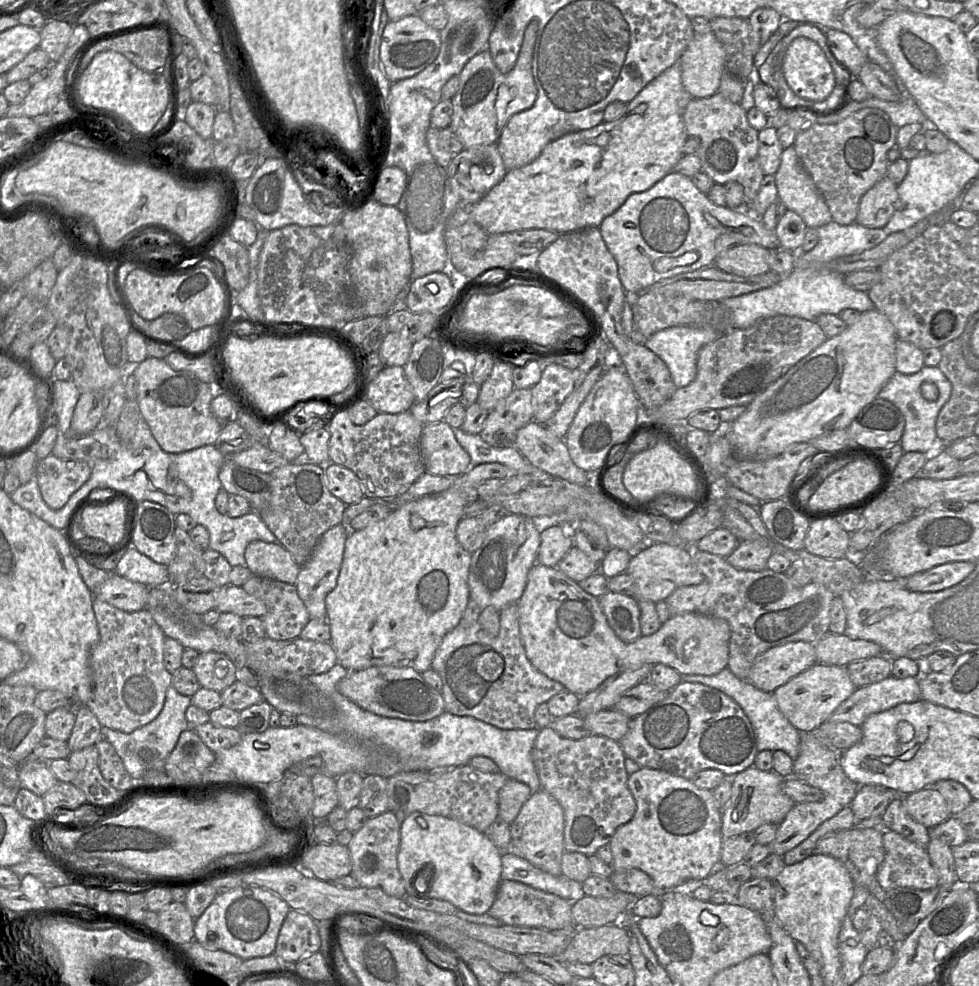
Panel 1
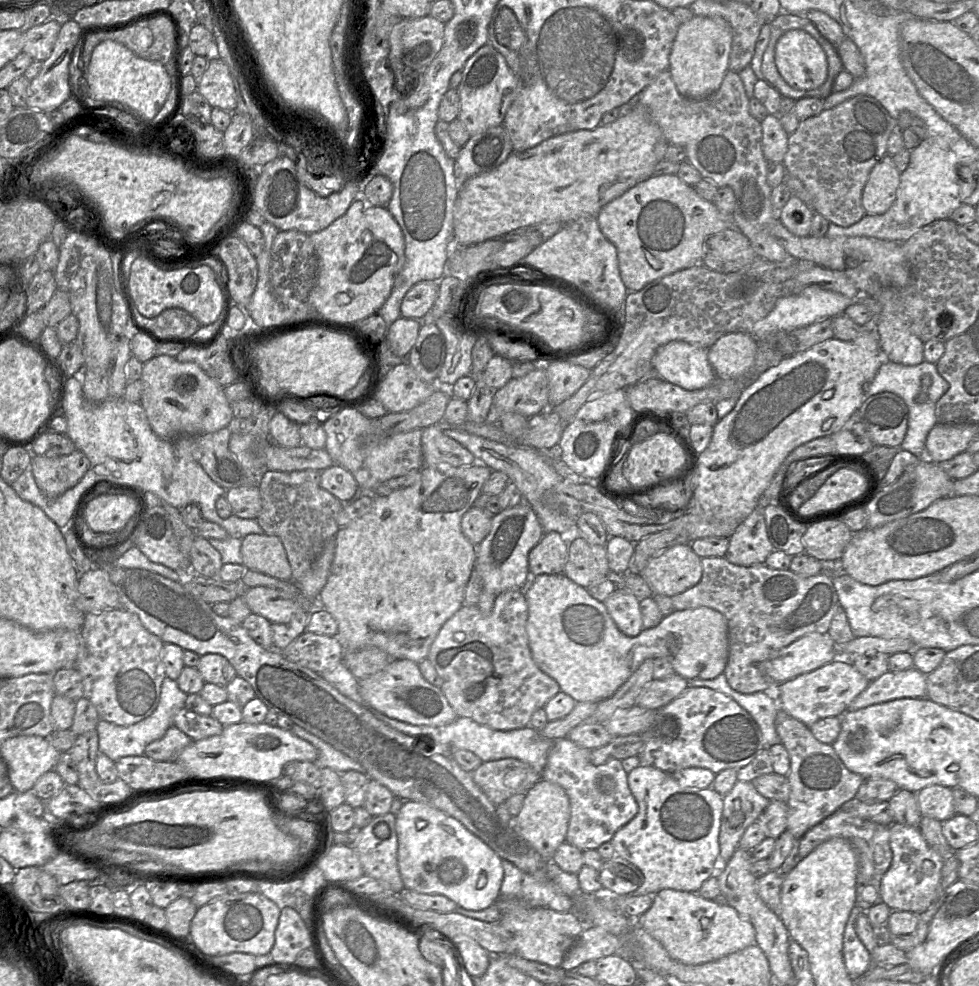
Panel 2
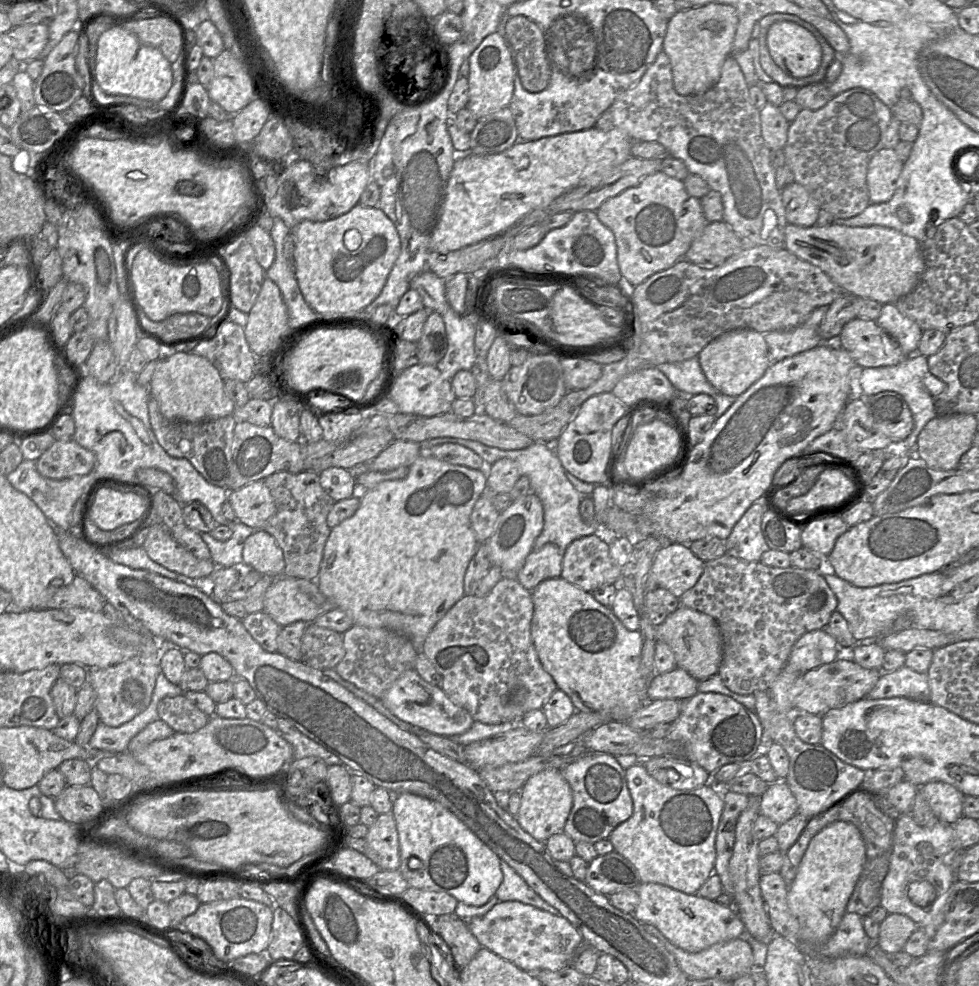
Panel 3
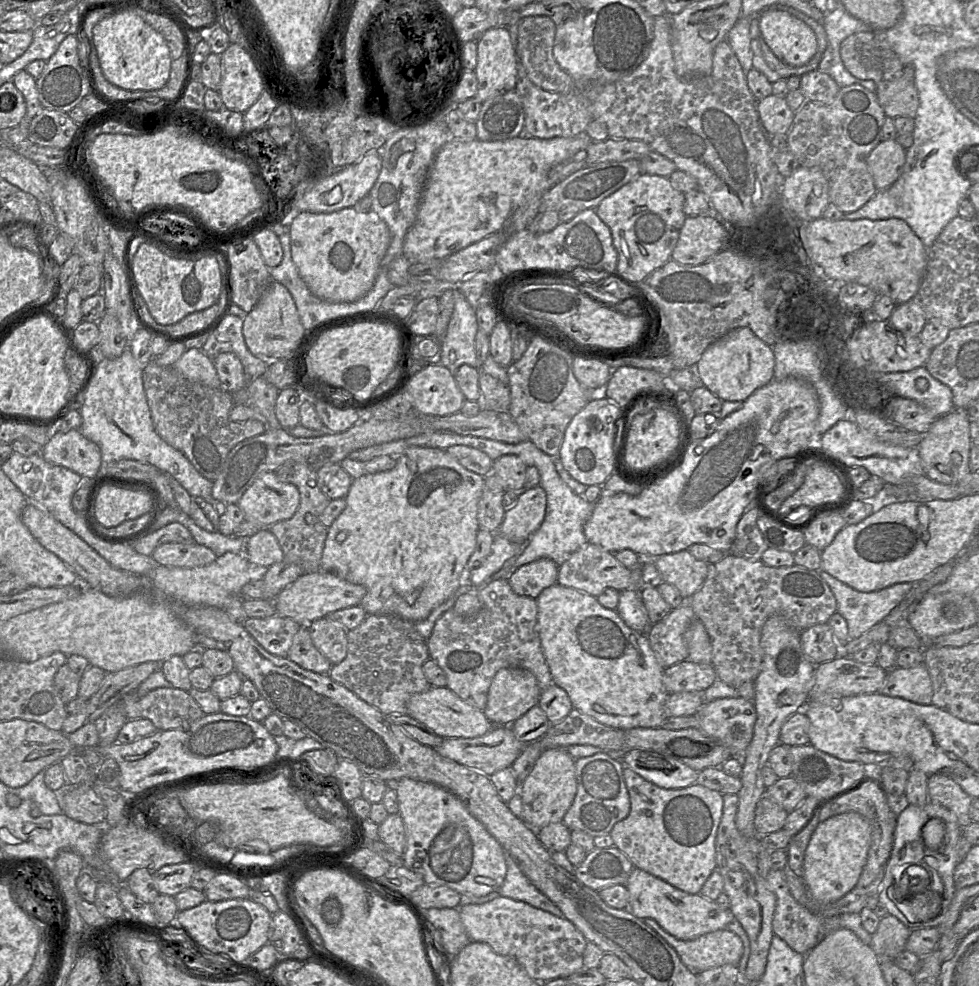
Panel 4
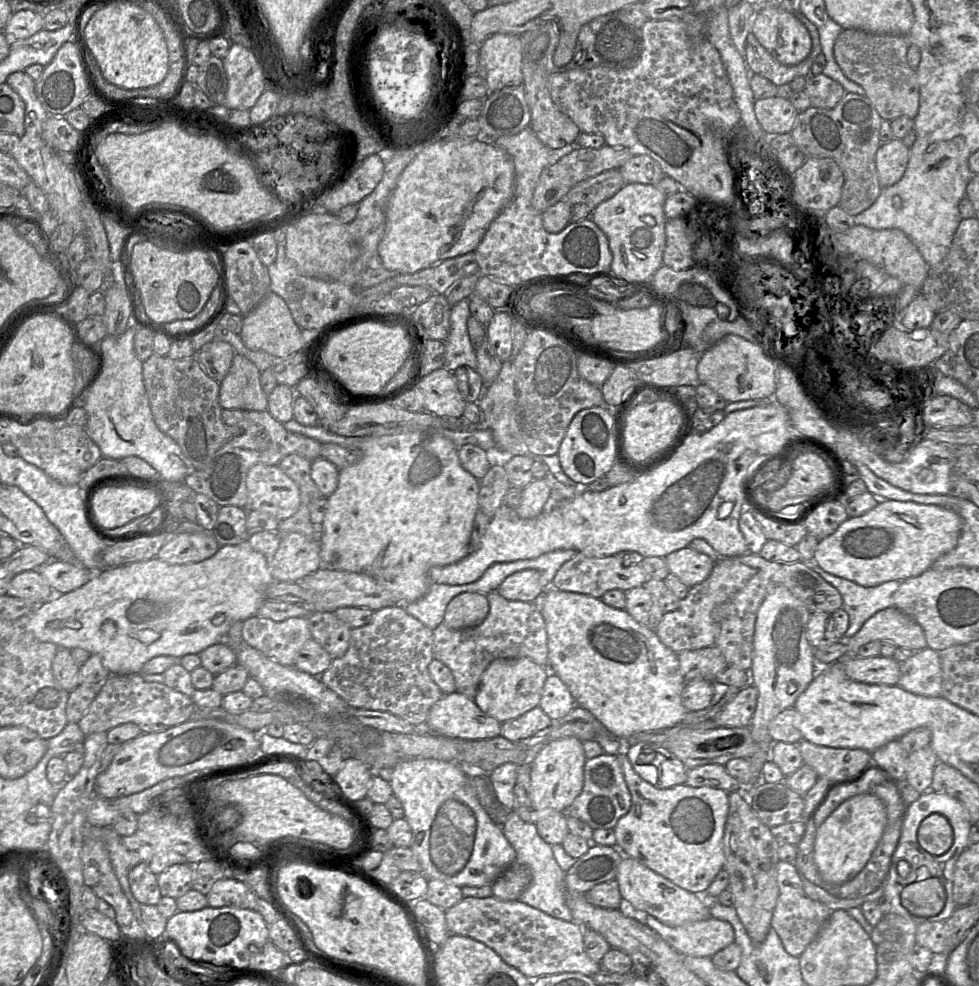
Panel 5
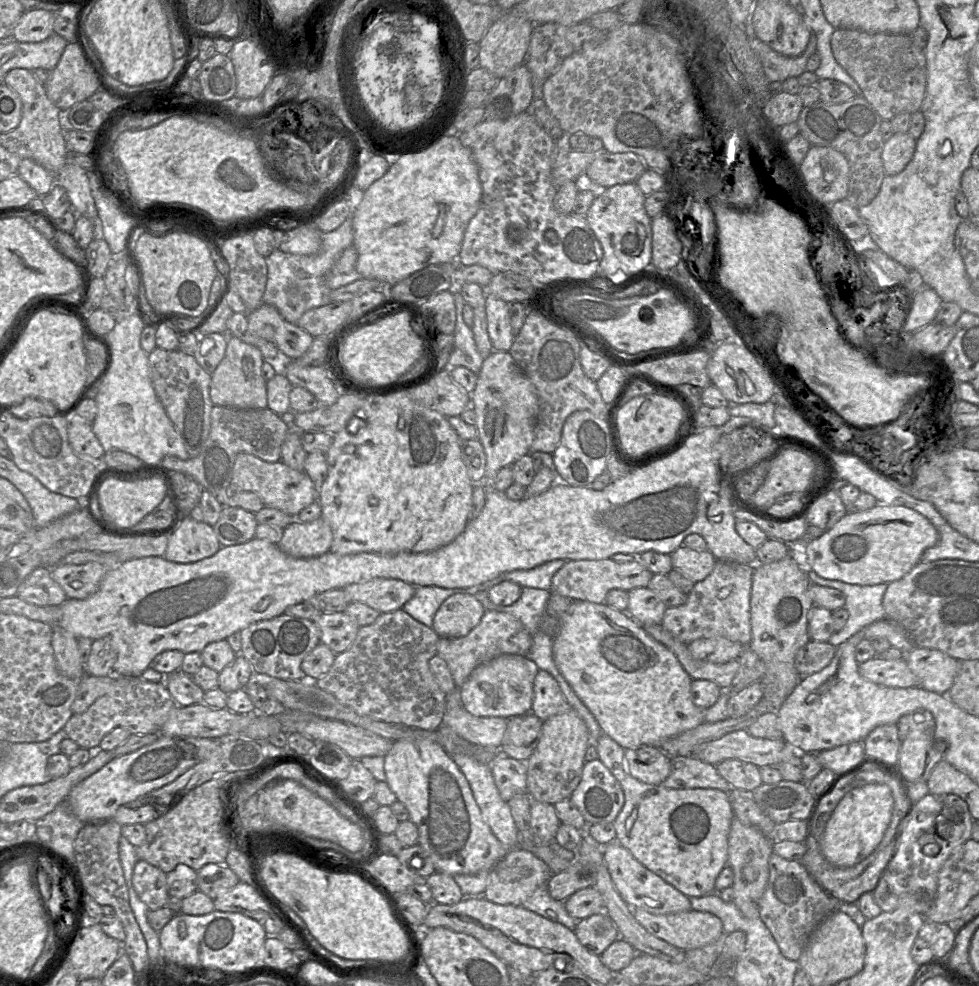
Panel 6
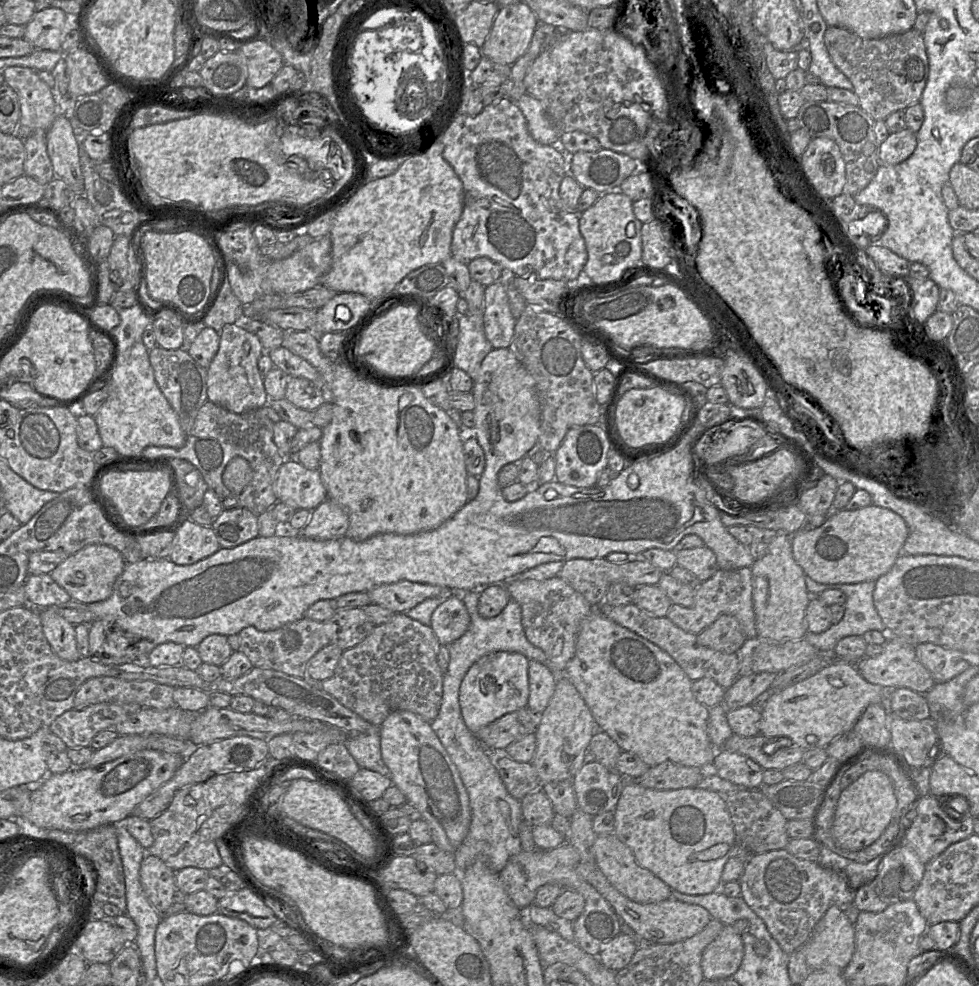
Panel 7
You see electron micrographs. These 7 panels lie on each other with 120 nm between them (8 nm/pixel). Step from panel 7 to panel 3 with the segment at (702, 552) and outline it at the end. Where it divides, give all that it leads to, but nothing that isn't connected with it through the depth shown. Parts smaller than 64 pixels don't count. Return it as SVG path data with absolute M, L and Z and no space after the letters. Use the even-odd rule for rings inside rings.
M664 542L654 557L650 572L655 576L658 587L664 588L680 598L686 591L695 586L704 571L704 567L705 562L691 551L688 544Z

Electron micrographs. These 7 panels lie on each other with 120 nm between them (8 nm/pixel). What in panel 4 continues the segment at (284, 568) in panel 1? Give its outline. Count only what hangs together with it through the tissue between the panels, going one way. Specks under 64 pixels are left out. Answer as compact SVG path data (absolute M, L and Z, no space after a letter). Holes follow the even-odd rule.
M261 529L246 540L244 555L251 565L266 568L283 560L283 551L269 529Z

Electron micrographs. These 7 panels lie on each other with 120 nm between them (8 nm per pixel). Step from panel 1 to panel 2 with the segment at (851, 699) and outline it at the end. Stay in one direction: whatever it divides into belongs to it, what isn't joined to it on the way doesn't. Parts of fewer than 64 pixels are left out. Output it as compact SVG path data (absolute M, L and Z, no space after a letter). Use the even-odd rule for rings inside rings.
M915 667L900 672L887 671L871 681L847 710L854 711L900 698L924 698L926 695L926 675Z

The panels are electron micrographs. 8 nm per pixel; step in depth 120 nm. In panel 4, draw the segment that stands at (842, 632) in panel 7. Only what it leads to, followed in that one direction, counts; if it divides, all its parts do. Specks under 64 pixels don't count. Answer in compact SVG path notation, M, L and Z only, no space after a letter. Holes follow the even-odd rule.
M823 569L817 571L819 571L821 577L827 582L836 598L837 613L842 615L847 621L850 640L859 638L881 622L902 602L913 587L912 583L904 582L874 592L860 592L839 581Z

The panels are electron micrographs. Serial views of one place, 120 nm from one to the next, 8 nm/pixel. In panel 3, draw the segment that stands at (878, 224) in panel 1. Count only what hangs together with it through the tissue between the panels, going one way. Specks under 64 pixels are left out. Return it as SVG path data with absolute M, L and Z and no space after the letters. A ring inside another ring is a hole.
M882 148L872 157L867 167L866 179L870 204L891 200L902 168L903 162L894 149Z

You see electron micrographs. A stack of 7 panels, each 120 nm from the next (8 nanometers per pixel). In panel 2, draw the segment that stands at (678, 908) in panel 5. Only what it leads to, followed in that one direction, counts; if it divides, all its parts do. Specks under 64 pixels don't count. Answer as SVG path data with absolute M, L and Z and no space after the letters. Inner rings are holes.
M662 889L654 894L651 907L634 920L635 925L643 928L662 944L672 959L684 964L711 962L755 944L755 929L748 919L742 917L730 905L718 905L713 899L707 900L695 892Z

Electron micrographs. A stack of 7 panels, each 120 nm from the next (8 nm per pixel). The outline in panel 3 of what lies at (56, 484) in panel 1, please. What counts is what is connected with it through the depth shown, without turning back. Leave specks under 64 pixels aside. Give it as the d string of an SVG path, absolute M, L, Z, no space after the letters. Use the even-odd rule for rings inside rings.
M56 439L36 460L38 472L53 480L88 475L94 466L95 454L74 439Z

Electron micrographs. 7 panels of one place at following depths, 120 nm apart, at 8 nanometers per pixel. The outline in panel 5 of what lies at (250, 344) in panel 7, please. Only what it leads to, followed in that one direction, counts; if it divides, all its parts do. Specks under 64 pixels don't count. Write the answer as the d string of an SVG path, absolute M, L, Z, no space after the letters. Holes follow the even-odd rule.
M235 353L227 375L219 383L221 407L250 411L267 410L268 396L261 388L260 374L253 362Z

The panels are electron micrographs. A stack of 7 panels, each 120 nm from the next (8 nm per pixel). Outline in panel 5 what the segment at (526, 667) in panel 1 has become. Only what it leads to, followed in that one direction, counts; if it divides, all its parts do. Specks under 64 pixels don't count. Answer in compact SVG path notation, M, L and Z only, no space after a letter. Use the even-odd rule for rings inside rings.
M497 590L487 595L489 612L477 626L454 630L443 622L433 630L433 656L452 672L456 691L474 699L481 676L495 659L529 658L548 668L548 647L545 622L535 602L506 600Z

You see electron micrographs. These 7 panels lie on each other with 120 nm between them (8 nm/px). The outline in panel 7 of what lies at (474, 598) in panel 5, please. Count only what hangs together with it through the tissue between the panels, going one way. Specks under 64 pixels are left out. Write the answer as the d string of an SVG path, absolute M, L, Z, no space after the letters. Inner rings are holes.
M461 595L445 599L432 613L429 626L441 645L450 645L468 630L470 615Z

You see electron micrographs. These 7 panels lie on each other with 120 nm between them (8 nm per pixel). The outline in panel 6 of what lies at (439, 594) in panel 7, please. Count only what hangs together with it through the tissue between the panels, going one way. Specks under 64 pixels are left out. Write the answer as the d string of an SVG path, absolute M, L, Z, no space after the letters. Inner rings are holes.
M374 578L364 583L343 588L350 602L361 602L379 611L389 613L402 609L415 594L416 587L398 579Z

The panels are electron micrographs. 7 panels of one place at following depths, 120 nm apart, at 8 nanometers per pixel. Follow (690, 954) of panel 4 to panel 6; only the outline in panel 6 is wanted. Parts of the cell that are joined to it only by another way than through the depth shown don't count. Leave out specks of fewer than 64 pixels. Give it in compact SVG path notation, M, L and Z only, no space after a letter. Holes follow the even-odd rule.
M636 908L633 916L650 934L682 950L702 948L723 934L721 920L712 913L691 909L667 915L655 915Z

